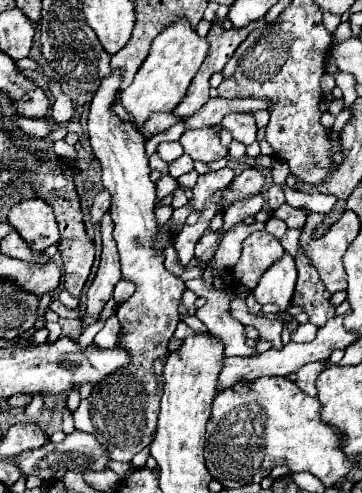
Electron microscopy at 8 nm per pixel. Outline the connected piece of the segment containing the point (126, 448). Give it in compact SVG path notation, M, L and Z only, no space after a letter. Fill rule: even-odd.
M115 68L109 76L105 76L97 88L97 92L93 94L91 100L91 110L89 110L89 120L87 120L87 130L91 136L91 146L95 152L95 158L101 160L101 168L103 168L103 186L111 192L113 196L113 204L111 204L111 216L113 216L113 224L115 224L115 232L113 238L117 242L117 250L121 256L121 276L123 280L129 280L137 286L135 294L123 302L117 310L117 318L121 322L121 334L117 338L117 344L121 348L125 348L131 354L131 368L125 368L123 372L115 372L115 376L109 376L107 380L103 380L103 384L93 386L91 396L87 400L81 400L79 408L73 412L75 418L75 428L93 434L101 444L105 444L107 448L111 448L111 460L117 462L131 462L131 458L141 452L149 442L151 442L151 434L155 432L157 426L157 414L159 414L159 394L161 388L157 386L157 378L153 374L153 360L167 358L167 342L175 332L175 326L179 322L179 312L177 306L181 302L181 292L185 290L185 284L181 278L175 278L173 274L169 274L163 266L163 254L157 254L153 250L153 240L155 240L155 232L157 232L157 222L155 222L155 214L153 214L153 206L155 206L155 184L149 180L149 172L151 168L147 166L147 158L145 158L145 140L143 136L139 136L139 132L135 132L135 126L123 122L115 112L113 106L119 100L119 86L123 82L123 70Z

